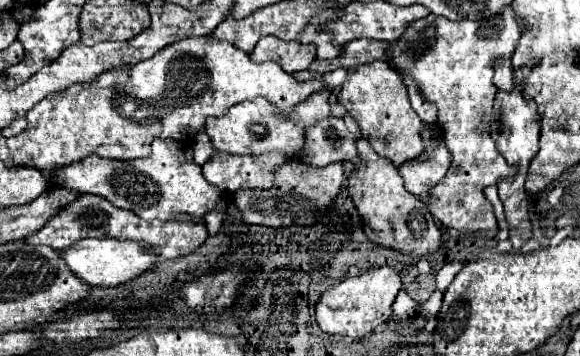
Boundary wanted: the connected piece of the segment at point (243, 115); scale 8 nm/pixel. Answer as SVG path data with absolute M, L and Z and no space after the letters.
M322 89L320 93L314 93L306 101L296 107L296 113L280 119L276 117L276 111L272 109L270 101L264 101L264 97L258 97L254 101L244 101L234 105L228 115L218 117L218 119L208 119L206 121L206 133L212 141L212 145L218 151L232 153L232 155L260 155L266 151L284 151L288 157L296 157L300 149L304 147L304 127L312 125L312 121L324 119L330 115L330 105L328 105L330 89Z

